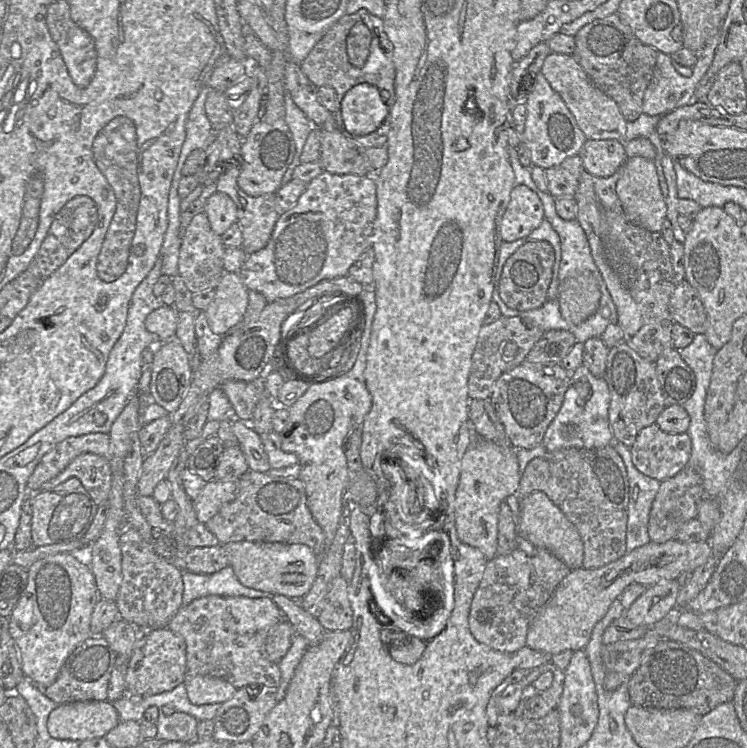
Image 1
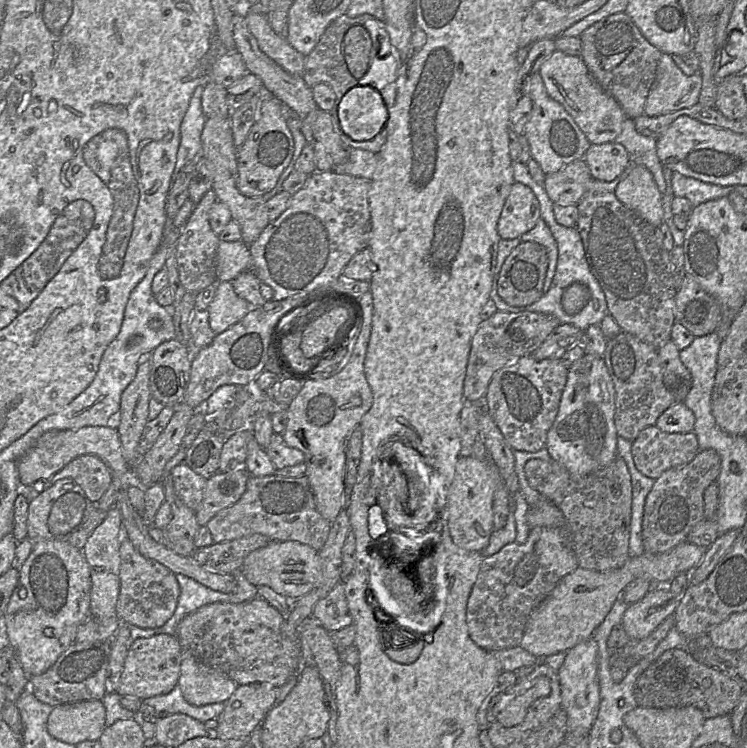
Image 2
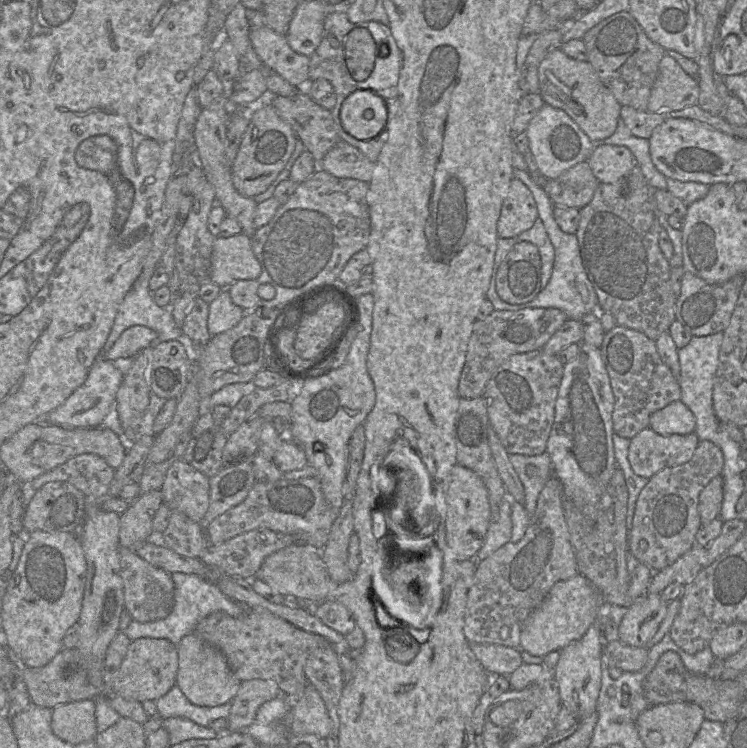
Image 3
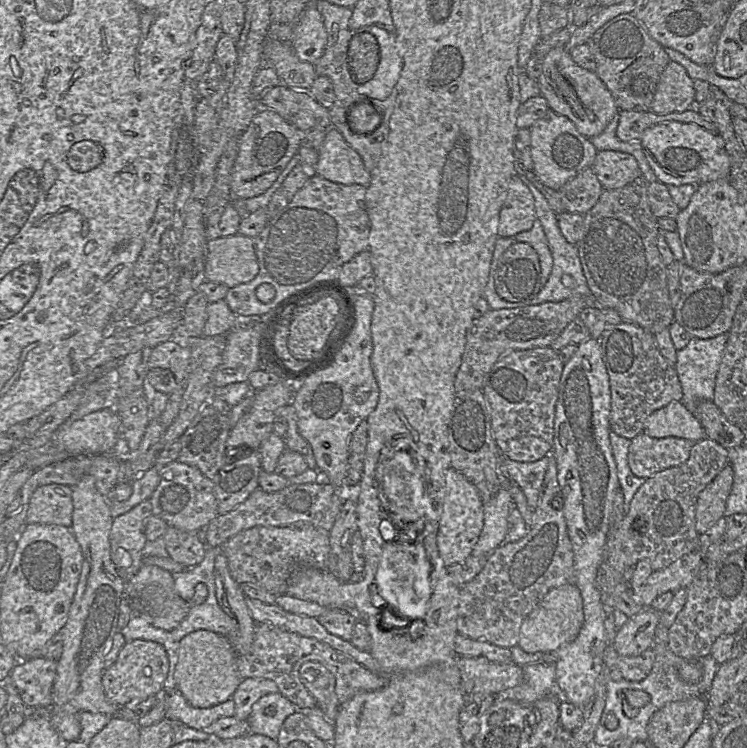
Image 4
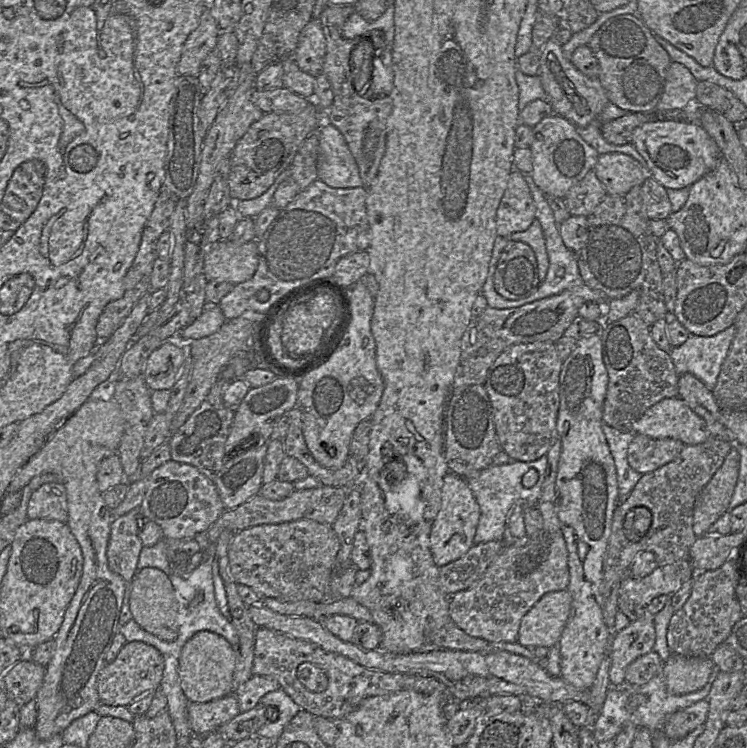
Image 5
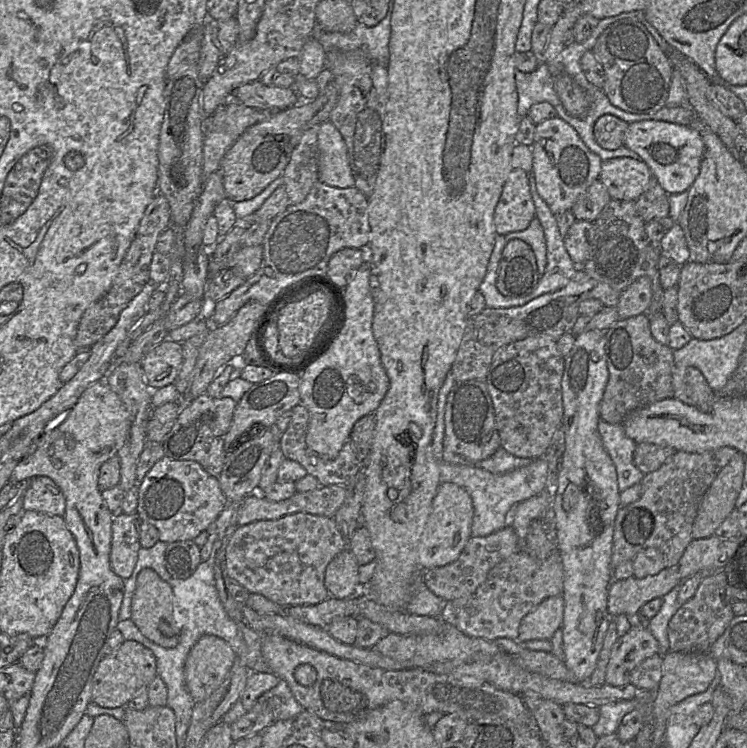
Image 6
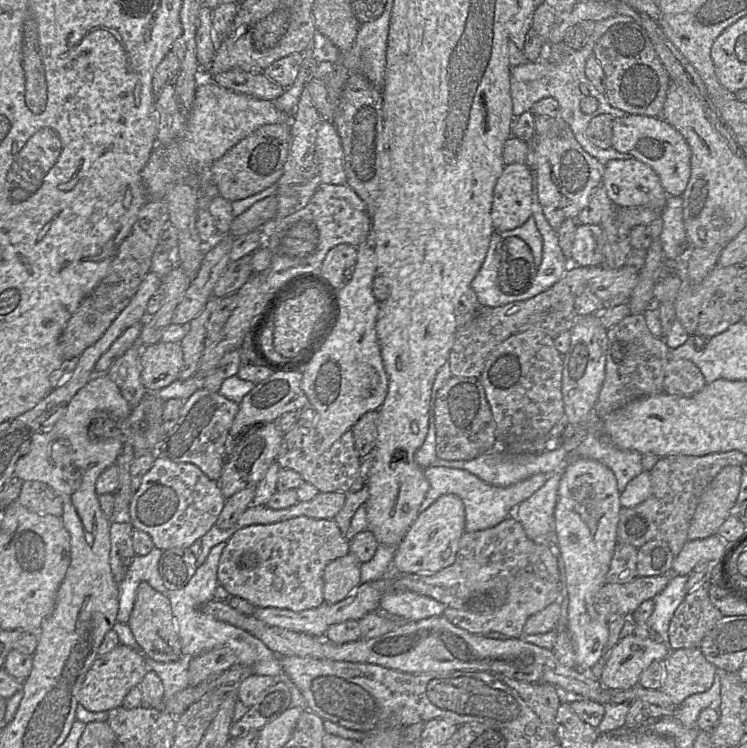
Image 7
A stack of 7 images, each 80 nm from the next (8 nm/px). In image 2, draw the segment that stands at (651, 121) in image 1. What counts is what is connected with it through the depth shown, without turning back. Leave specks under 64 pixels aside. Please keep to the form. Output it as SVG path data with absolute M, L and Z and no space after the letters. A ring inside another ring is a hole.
M626 117L622 124L622 131L614 141L627 149L632 157L632 164L642 164L652 173L658 190L664 194L666 180L663 164L656 152L657 139L637 132L634 120Z

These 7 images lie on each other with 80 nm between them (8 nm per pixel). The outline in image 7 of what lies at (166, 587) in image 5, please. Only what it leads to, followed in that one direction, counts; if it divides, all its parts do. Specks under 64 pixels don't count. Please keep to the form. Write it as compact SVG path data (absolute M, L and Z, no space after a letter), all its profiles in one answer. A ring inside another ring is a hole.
M141 582L138 586L127 624L145 656L163 663L178 659L181 653L181 642L173 619L170 601L165 594L156 591L147 582Z

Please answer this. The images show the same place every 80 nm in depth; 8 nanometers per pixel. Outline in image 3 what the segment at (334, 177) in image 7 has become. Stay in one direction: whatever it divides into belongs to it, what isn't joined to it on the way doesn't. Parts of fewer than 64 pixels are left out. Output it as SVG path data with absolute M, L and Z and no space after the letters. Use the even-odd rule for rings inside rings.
M340 140L318 163L322 169L337 178L356 179L369 183L375 162L371 162L357 148Z

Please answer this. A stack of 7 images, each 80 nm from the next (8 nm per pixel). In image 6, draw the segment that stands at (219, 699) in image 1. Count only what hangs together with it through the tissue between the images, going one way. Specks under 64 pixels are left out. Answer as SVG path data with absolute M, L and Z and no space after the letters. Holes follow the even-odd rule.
M210 634L198 639L184 665L185 684L195 702L209 697L223 683L235 659L225 640Z

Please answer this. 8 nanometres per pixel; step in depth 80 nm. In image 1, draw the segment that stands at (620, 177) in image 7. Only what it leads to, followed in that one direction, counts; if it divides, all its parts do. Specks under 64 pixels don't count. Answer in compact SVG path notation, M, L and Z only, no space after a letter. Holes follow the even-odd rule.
M586 140L579 154L584 170L607 178L621 169L627 160L624 144L618 140Z

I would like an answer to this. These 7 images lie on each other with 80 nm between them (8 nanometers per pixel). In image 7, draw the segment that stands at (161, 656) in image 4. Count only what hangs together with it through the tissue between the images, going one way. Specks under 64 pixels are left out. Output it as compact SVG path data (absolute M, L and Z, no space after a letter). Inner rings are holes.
M123 644L117 645L106 654L98 654L79 691L79 705L92 712L109 711L122 706L125 696L132 688L139 685L148 671L145 658L144 653L138 653Z

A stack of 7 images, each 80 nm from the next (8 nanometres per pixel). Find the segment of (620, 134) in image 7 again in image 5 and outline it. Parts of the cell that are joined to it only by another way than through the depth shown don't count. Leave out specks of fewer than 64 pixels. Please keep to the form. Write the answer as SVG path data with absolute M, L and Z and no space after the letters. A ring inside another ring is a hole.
M650 121L633 131L631 143L646 161L650 176L666 189L690 187L714 170L721 156L716 142L697 122Z

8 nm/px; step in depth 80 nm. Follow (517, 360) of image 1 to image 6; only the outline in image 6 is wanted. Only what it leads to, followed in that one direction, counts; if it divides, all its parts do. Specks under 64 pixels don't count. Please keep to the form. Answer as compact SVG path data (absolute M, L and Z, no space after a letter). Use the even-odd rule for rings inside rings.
M578 267L575 276L563 288L538 296L522 306L511 308L488 308L483 309L479 314L469 317L464 335L453 362L451 373L456 382L467 380L486 380L489 368L495 353L502 347L532 336L548 337L557 341L565 333L571 332L579 315L579 305L586 299L598 299L605 307L616 307L621 292L611 288L609 285L601 283L590 277L582 267Z

